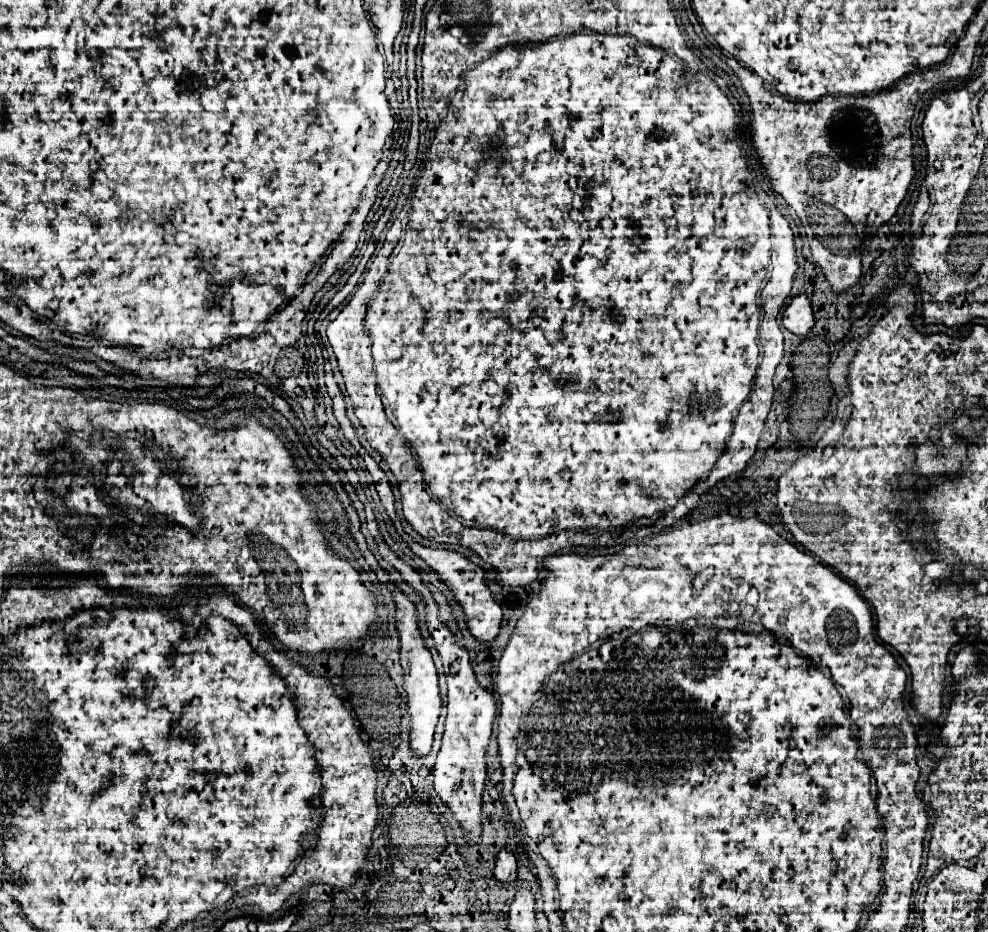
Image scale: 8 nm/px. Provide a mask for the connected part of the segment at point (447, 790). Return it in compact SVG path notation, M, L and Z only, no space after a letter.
M362 499L362 501L364 501L364 513L366 513L366 527L368 527L370 535L374 537L374 541L378 543L378 553L402 575L402 581L406 581L410 587L414 587L414 591L420 593L422 601L426 603L426 629L428 629L430 637L434 639L434 647L438 649L444 667L448 669L454 663L460 665L460 673L456 671L454 679L448 679L448 685L452 689L456 689L458 693L448 693L450 703L448 703L446 731L442 737L442 749L438 753L436 767L434 767L434 791L440 797L440 801L450 809L450 813L454 815L458 825L466 831L466 837L468 837L466 843L476 845L476 843L480 843L480 837L482 837L482 791L484 791L484 781L486 781L486 747L488 747L488 741L492 735L492 723L496 717L496 701L486 689L482 689L478 685L472 665L470 665L468 651L462 645L458 645L454 635L450 633L450 629L438 621L438 607L436 607L430 591L422 585L420 575L388 549L388 545L384 543L384 539L378 531L372 509L368 507L366 499Z

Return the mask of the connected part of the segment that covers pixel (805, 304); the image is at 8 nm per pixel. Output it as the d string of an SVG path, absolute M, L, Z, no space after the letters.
M798 295L790 301L790 305L782 313L782 323L794 335L800 335L800 337L810 335L810 329L814 327L814 317L806 295Z

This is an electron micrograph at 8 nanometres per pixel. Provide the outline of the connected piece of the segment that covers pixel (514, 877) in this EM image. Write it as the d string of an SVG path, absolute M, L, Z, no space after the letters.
M502 849L502 851L498 853L494 877L496 877L500 883L514 883L514 881L518 881L516 857L514 857L508 849Z

